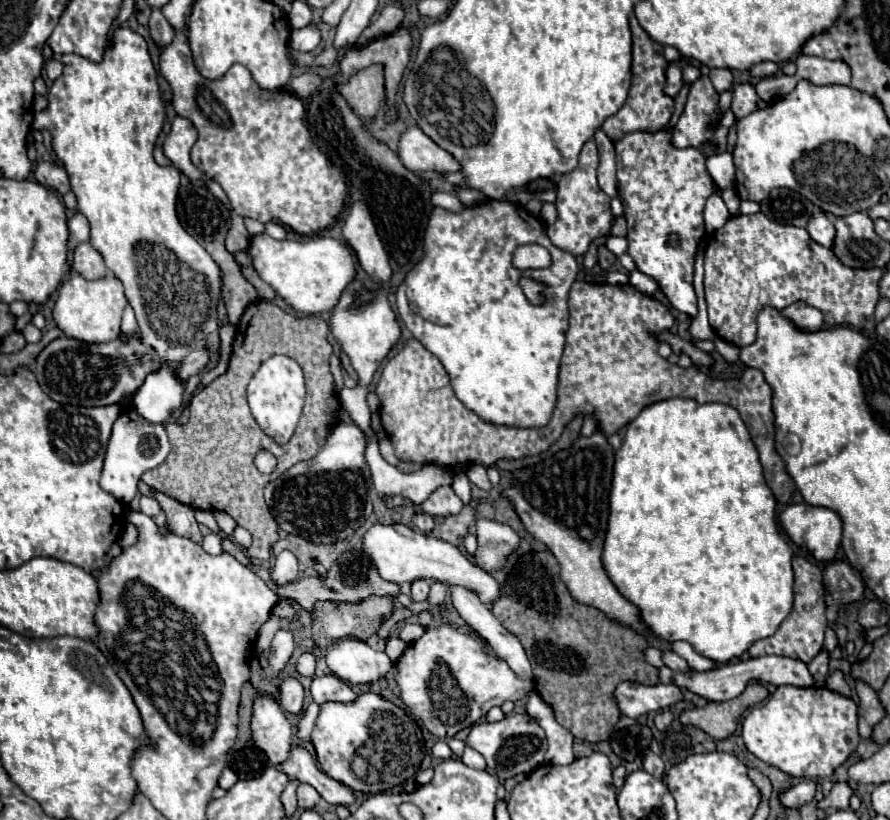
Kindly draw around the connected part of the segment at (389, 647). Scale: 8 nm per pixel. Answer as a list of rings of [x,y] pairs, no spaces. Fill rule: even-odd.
[[[390,636],[388,642],[386,642],[386,654],[388,654],[388,658],[390,658],[392,662],[396,662],[396,660],[404,654],[406,648],[408,648],[408,642],[404,642],[404,640],[398,638],[398,636]]]

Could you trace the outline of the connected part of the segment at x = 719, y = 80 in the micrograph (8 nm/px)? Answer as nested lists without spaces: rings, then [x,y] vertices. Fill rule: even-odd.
[[[712,68],[710,70],[710,80],[718,92],[730,90],[732,88],[732,72],[728,68]]]

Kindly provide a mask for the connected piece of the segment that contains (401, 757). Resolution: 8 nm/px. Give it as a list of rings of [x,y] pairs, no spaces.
[[[376,692],[360,694],[354,702],[326,702],[320,706],[312,730],[312,744],[322,770],[352,790],[376,794],[402,786],[424,760],[424,736],[412,716]]]

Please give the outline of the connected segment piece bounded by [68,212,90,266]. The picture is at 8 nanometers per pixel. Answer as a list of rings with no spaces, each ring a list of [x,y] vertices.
[[[74,212],[70,222],[68,222],[68,228],[70,228],[70,242],[68,242],[68,264],[73,264],[74,249],[78,244],[90,240],[90,224],[86,220],[86,216],[82,212]]]

